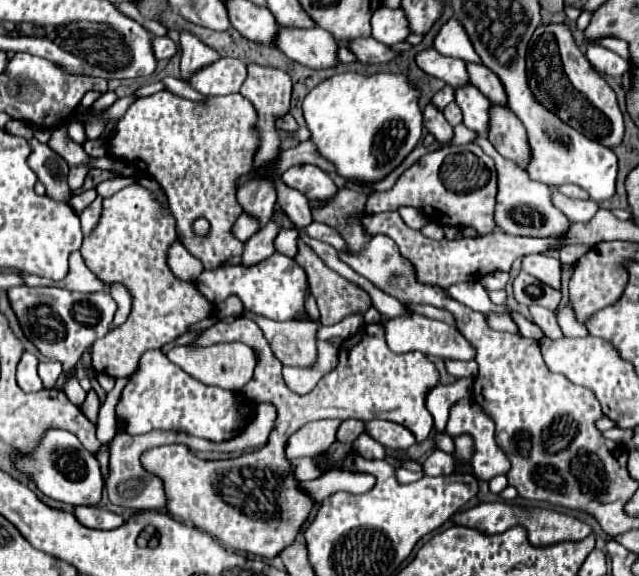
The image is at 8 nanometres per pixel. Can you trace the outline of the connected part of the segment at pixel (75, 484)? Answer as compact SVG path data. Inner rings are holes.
M50 429L44 435L44 439L40 441L40 445L36 447L34 457L32 459L22 457L20 461L16 461L16 467L22 473L28 473L30 477L34 477L38 489L56 501L64 501L70 505L94 507L102 499L104 483L102 483L102 475L100 475L100 463L68 431Z

